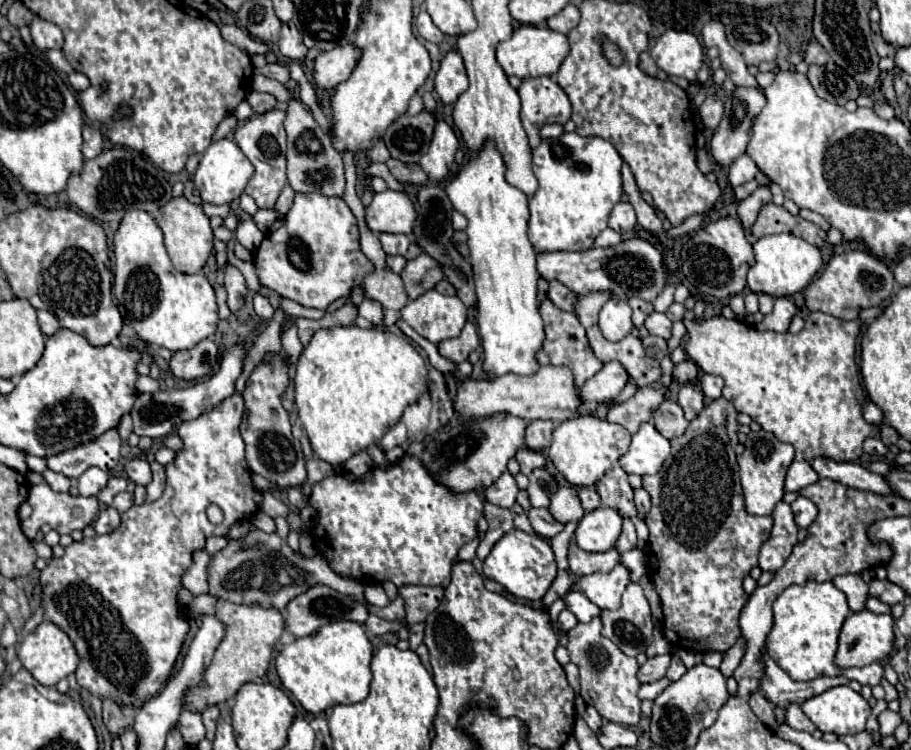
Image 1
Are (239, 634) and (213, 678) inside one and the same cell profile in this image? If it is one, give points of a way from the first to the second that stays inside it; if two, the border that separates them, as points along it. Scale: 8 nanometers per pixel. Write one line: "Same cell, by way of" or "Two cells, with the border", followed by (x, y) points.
Same cell, by way of (233, 656)

